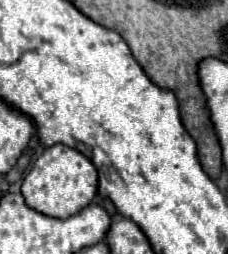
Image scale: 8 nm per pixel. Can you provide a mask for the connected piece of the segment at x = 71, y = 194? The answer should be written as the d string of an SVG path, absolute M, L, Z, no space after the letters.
M55 144L45 148L45 152L37 158L31 172L23 178L21 194L25 204L33 210L51 216L51 218L71 218L79 214L97 194L97 170L89 158L85 158L79 150L69 148L65 144Z

